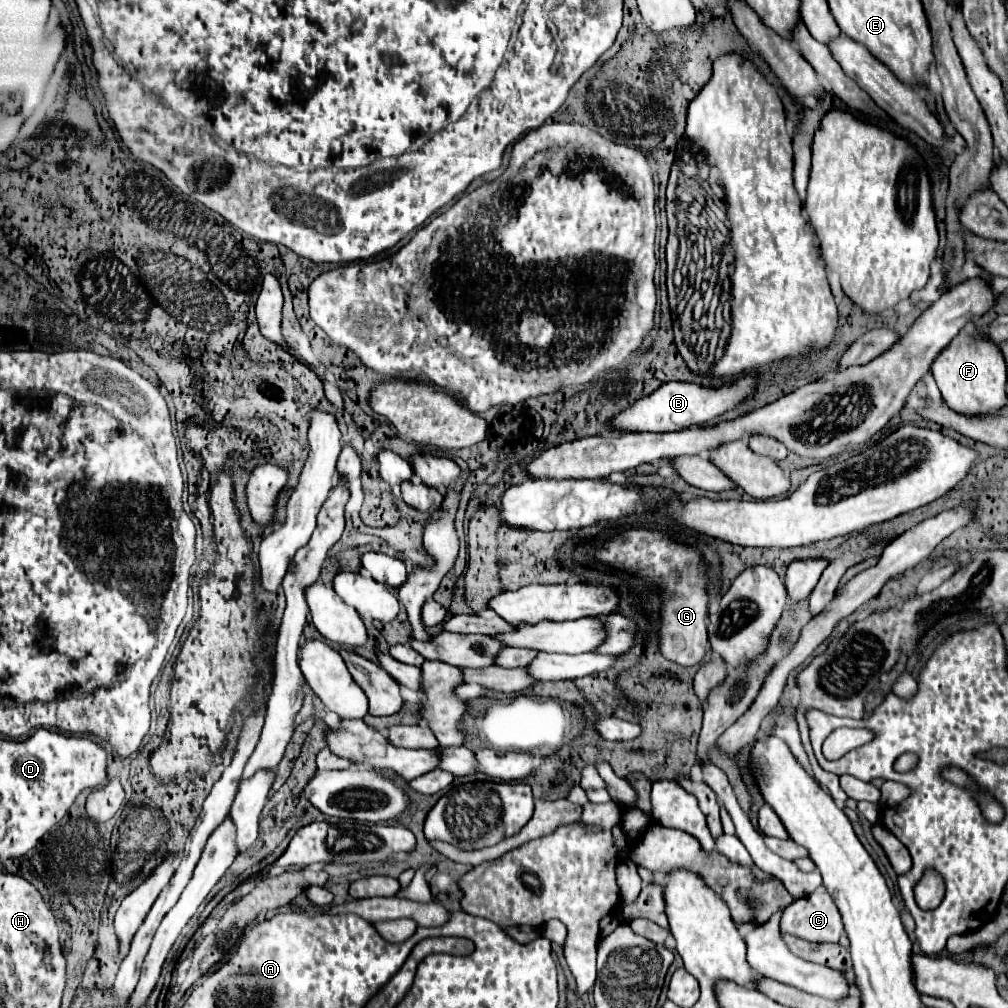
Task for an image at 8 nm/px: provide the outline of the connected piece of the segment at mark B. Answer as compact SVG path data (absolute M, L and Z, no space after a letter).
M741 379L731 385L723 385L719 389L707 389L693 383L663 383L653 395L647 395L633 403L629 409L619 413L613 419L611 429L613 431L681 431L689 425L701 425L707 423L729 409L737 407L745 397L749 397L755 391L753 379Z

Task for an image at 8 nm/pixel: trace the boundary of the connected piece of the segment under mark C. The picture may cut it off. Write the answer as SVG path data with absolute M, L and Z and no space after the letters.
M827 891L791 903L781 917L781 931L813 943L837 943L845 933L839 909Z

